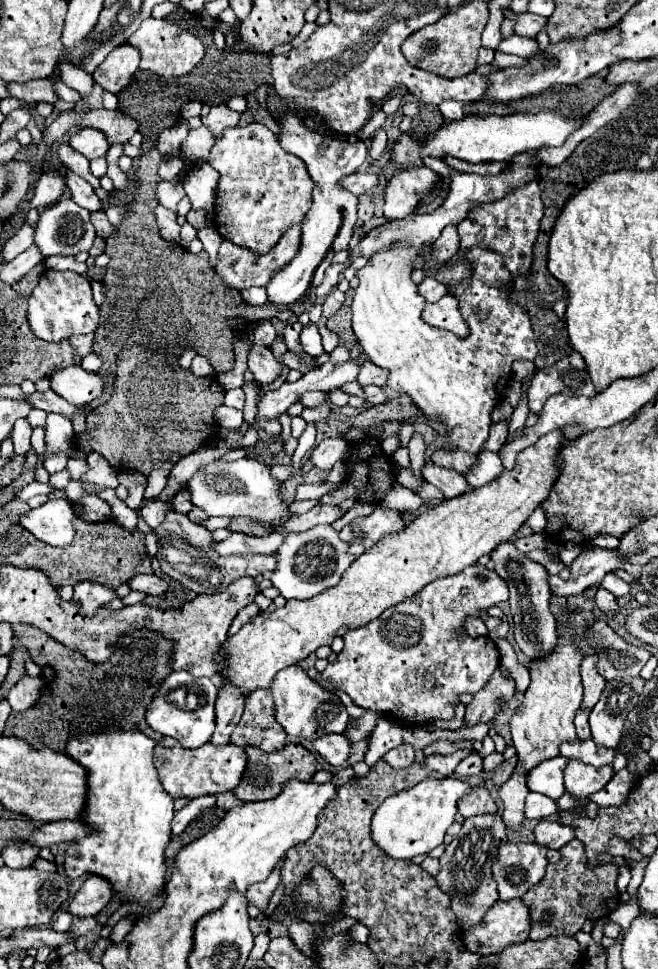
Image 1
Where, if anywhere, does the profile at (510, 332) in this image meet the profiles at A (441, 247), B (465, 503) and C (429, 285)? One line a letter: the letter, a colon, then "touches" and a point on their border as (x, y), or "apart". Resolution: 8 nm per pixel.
A: touches (453, 255)
B: apart
C: touches (421, 295)

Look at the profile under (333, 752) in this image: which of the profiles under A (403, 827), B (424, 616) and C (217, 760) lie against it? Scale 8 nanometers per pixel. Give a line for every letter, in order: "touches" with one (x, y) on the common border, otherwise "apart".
A: apart
B: touches (347, 738)
C: apart

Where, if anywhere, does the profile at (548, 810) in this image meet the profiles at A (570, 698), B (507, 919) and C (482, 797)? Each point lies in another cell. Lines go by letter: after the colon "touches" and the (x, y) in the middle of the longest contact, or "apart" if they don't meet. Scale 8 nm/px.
A: touches (523, 805)
B: apart
C: apart

